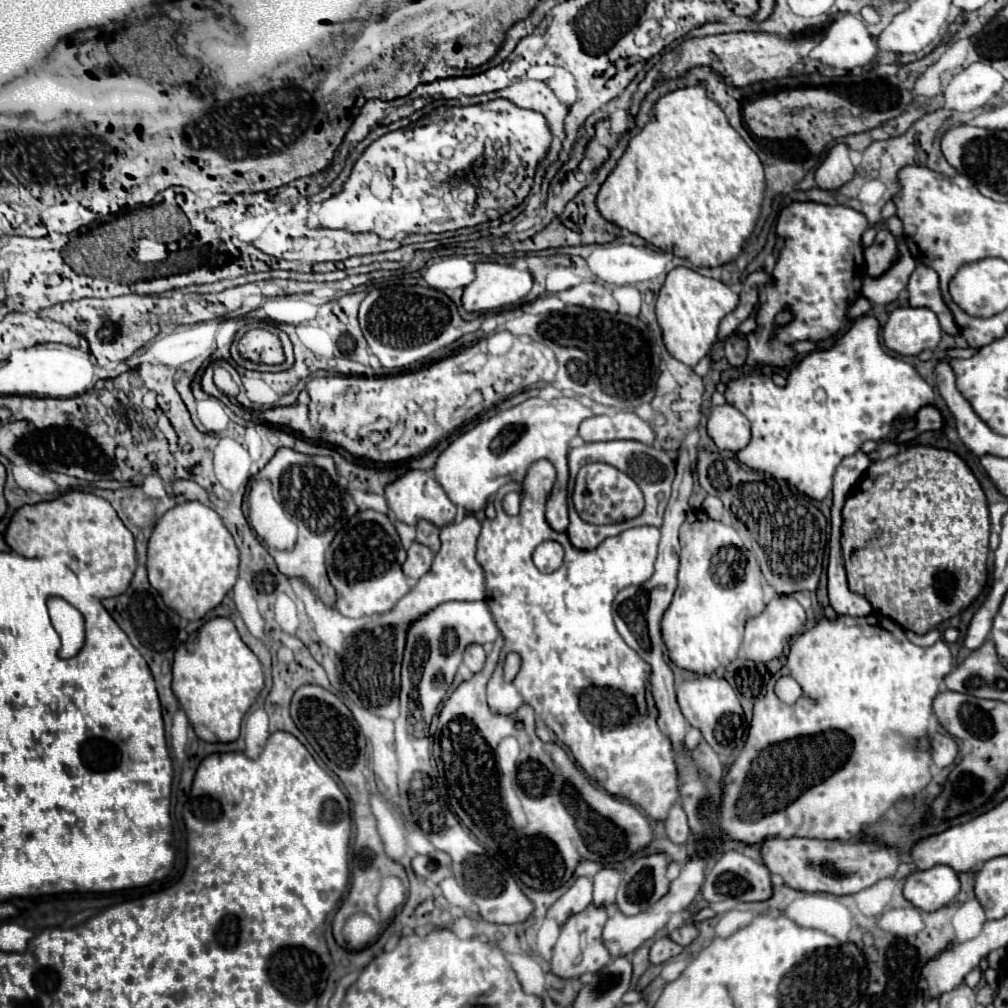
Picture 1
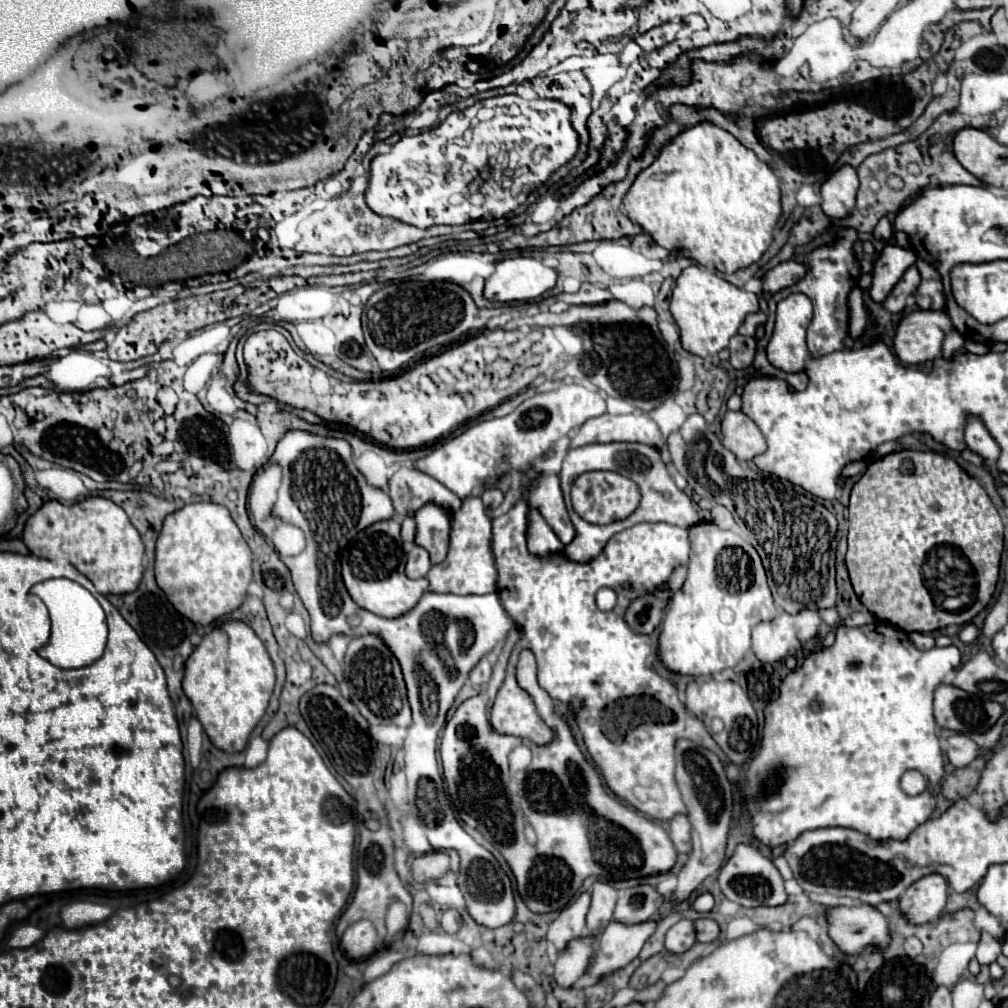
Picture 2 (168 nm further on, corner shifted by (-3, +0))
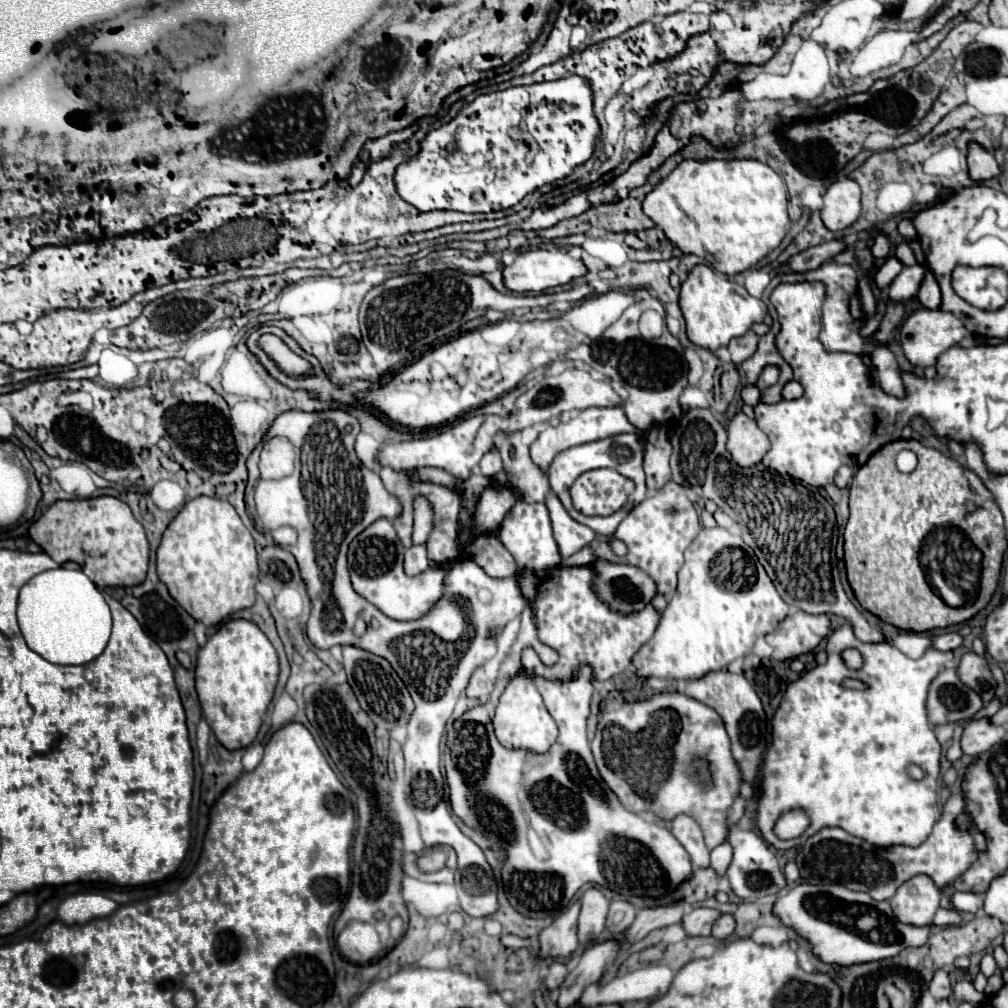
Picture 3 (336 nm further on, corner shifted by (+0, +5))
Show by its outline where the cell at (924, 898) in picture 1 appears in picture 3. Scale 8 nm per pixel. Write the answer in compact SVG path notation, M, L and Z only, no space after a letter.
M918 874L904 882L890 898L894 916L912 926L932 924L936 910L940 908L940 890L930 876Z

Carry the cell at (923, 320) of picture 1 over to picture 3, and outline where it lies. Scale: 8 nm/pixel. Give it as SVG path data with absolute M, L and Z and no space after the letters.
M920 308L914 314L910 314L902 326L900 326L900 346L904 350L904 356L914 364L914 366L932 366L936 364L936 358L946 352L950 346L958 344L964 336L966 336L966 328L964 324L960 324L960 320L956 320L956 316L952 316L952 312L944 312L944 310L928 310L928 308Z

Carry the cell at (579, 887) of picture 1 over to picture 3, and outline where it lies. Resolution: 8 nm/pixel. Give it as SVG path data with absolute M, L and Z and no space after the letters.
M574 902L564 914L560 914L548 928L540 932L540 954L554 958L568 958L578 948L578 912L580 902Z

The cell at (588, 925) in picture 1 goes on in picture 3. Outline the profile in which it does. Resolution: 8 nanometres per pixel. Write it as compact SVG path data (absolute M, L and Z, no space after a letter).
M554 962L554 964L550 966L548 976L546 976L546 986L548 986L548 990L556 990L556 988L564 982L566 974L568 974L568 966L562 964L562 962Z

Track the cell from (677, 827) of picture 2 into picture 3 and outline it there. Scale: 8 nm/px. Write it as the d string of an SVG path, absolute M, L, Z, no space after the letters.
M680 814L672 820L672 834L676 836L676 840L686 848L686 852L692 858L692 864L696 868L706 868L710 866L710 850L704 844L702 838L702 830L696 824L696 820L692 820L686 814Z

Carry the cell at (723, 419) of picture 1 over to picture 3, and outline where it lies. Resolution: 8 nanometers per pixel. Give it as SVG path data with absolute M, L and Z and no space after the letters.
M738 412L728 424L728 452L738 466L752 466L768 452L770 440L758 424L746 414Z

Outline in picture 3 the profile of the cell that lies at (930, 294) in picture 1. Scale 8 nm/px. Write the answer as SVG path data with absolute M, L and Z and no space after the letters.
M926 270L926 274L924 274L924 280L918 290L918 300L924 308L930 308L930 310L940 308L940 286L930 270Z

